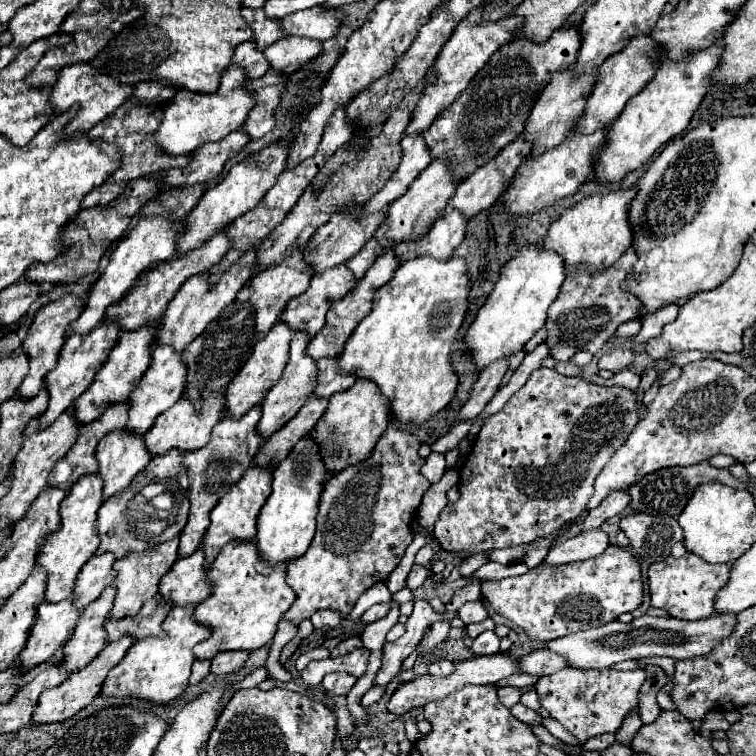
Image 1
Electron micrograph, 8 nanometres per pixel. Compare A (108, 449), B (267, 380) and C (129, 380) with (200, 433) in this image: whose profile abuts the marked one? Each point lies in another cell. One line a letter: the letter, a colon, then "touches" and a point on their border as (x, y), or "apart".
A: touches (145, 447)
B: touches (224, 403)
C: apart

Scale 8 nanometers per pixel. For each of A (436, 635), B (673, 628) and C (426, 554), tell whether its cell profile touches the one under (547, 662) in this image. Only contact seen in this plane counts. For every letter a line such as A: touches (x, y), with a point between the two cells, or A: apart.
A: apart
B: touches (558, 655)
C: apart

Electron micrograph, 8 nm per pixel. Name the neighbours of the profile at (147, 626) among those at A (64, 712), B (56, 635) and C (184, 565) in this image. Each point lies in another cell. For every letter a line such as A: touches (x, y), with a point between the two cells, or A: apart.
A: touches (120, 638)
B: apart
C: touches (164, 601)

